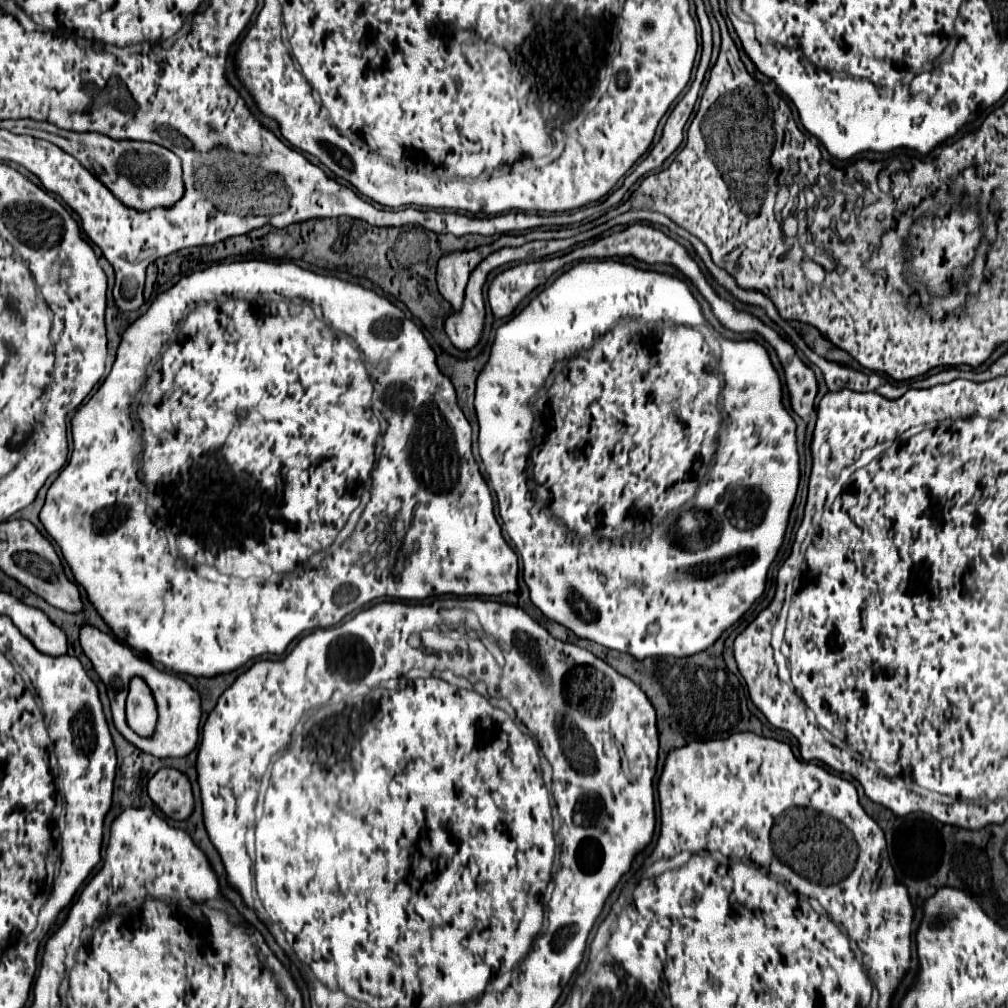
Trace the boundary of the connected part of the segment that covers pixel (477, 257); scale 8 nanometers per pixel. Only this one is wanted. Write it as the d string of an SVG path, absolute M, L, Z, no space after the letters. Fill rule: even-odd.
M471 249L471 251L453 251L445 253L437 263L437 287L439 293L453 305L453 309L461 307L463 291L469 279L469 271L479 265L479 261L487 255L487 251Z

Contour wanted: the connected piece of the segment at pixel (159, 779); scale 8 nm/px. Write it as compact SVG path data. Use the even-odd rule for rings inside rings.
M159 769L147 783L151 801L161 809L163 815L175 821L183 821L193 811L193 795L189 779L177 769Z

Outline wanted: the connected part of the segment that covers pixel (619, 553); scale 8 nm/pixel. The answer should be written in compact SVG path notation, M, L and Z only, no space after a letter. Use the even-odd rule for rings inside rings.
M613 259L581 261L563 275L559 275L515 317L511 317L497 329L489 361L477 377L474 408L479 424L479 455L490 487L495 489L499 515L503 519L509 543L523 561L523 581L529 587L533 605L539 607L547 619L567 627L577 637L595 641L613 651L627 653L637 661L663 655L689 657L693 653L705 651L725 633L727 627L731 627L737 619L743 617L743 613L751 609L751 605L765 593L769 565L773 563L779 553L779 547L783 545L785 531L789 525L789 513L795 503L801 475L795 435L797 425L787 407L783 405L783 385L767 349L753 339L733 341L719 335L723 345L723 357L719 355L719 361L715 361L713 349L703 339L703 333L697 329L703 323L703 309L683 279L653 269L639 269L631 263L619 263ZM559 361L567 363L555 373L553 383L545 385L553 365ZM721 411L727 415L729 427L725 437L719 437L723 425ZM687 501L693 501L697 509L707 511L687 513L701 529L697 529L697 533L689 533L687 529L683 529L681 515L671 517L669 523L663 525L669 513L673 509L679 509ZM645 533L649 533L647 541L639 541L637 535ZM593 535L605 537L605 541L595 541Z

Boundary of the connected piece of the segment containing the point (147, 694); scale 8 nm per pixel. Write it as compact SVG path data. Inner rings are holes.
M133 677L127 695L127 723L139 733L149 737L155 729L157 709L147 683L141 677Z

